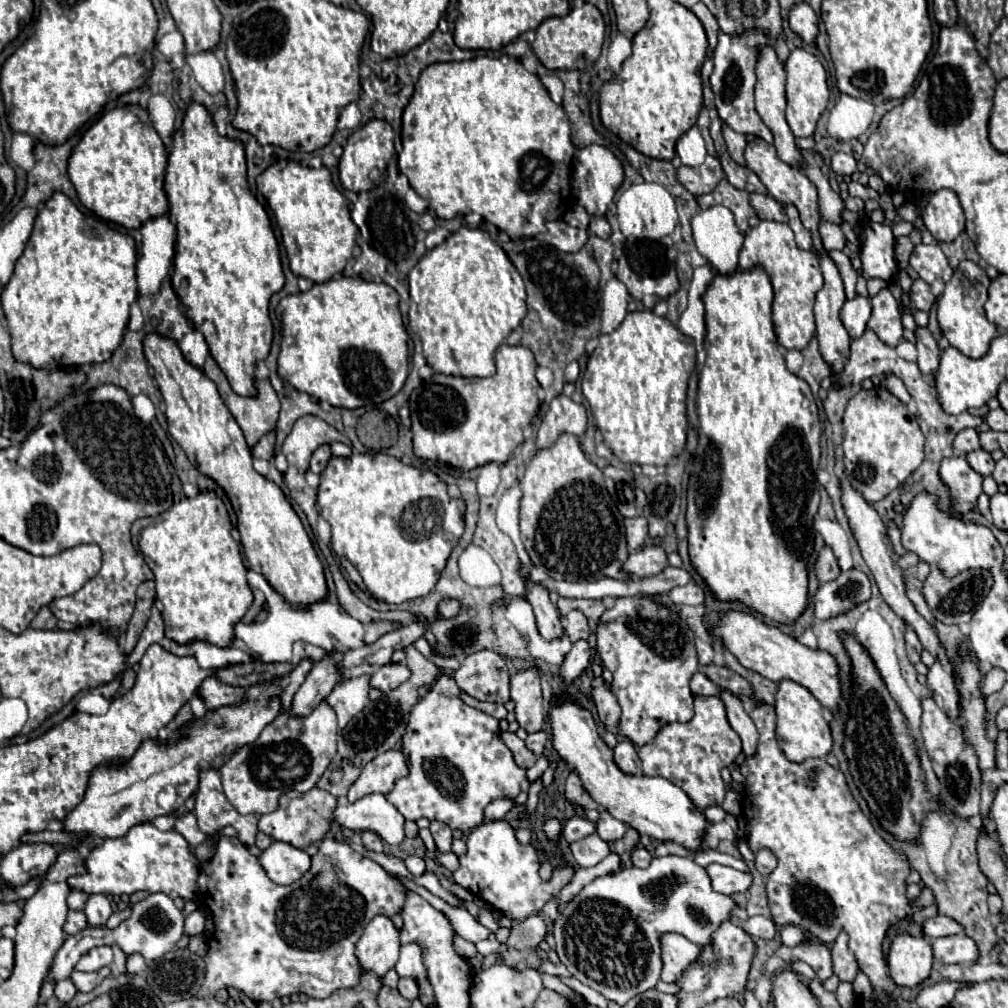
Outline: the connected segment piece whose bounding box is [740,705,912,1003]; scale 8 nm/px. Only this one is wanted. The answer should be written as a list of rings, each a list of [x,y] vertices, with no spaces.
[[[758,705],[750,711],[750,717],[754,721],[754,725],[758,727],[760,733],[760,741],[758,741],[758,753],[754,757],[748,757],[744,761],[744,765],[740,767],[740,773],[746,777],[746,793],[742,795],[742,803],[744,803],[744,817],[748,821],[748,835],[746,835],[746,843],[750,847],[750,851],[758,851],[758,849],[770,849],[776,859],[778,859],[778,867],[772,871],[772,875],[766,879],[766,891],[768,891],[768,905],[770,905],[770,913],[772,913],[772,921],[776,925],[798,925],[806,931],[806,941],[810,941],[812,937],[816,937],[822,943],[832,943],[836,939],[836,935],[840,931],[846,931],[850,935],[850,949],[856,953],[860,971],[864,971],[874,987],[874,991],[878,993],[878,997],[886,1003],[888,1001],[888,993],[896,987],[894,981],[890,979],[888,971],[886,971],[886,963],[884,963],[884,955],[882,955],[882,943],[886,939],[886,933],[890,929],[890,925],[896,925],[898,921],[906,919],[912,915],[912,907],[906,899],[906,877],[910,875],[910,863],[906,861],[906,855],[892,849],[874,829],[872,821],[862,813],[860,805],[856,803],[856,799],[850,793],[850,787],[846,783],[846,777],[840,769],[834,769],[832,765],[826,763],[826,759],[806,759],[804,763],[792,763],[784,757],[782,749],[776,743],[776,713],[774,707],[770,705]]]

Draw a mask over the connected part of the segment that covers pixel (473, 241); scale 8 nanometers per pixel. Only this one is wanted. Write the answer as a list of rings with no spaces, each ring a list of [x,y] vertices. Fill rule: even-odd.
[[[460,227],[408,273],[410,327],[420,335],[428,365],[442,375],[492,377],[494,353],[526,317],[526,291],[516,267],[482,229]]]

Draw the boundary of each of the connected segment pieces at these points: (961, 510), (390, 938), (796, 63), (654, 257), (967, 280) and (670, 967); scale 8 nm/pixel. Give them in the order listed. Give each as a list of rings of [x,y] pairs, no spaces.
[[[946,457],[940,465],[940,479],[950,491],[952,499],[952,513],[954,515],[966,515],[968,511],[976,509],[978,495],[982,493],[982,475],[978,475],[966,461],[966,457]]]
[[[376,915],[356,943],[356,957],[362,971],[374,971],[384,977],[398,961],[400,941],[398,931],[386,915]]]
[[[798,47],[790,53],[784,69],[786,69],[786,99],[788,99],[786,119],[788,119],[788,125],[796,137],[812,137],[816,131],[816,123],[818,123],[820,115],[824,113],[828,99],[830,99],[830,91],[826,85],[826,71],[824,71],[822,63],[812,53],[804,51],[802,47]]]
[[[636,241],[636,243],[626,243],[624,253],[618,259],[618,269],[616,277],[626,285],[628,293],[642,301],[646,309],[652,309],[656,301],[668,299],[676,289],[678,289],[678,277],[676,277],[676,267],[666,255],[666,247],[660,241]]]
[[[962,261],[960,267],[954,271],[952,279],[946,283],[942,297],[938,299],[938,325],[942,335],[948,339],[952,347],[972,359],[984,357],[988,353],[988,345],[996,337],[996,325],[990,323],[984,315],[984,303],[988,299],[990,279],[986,277],[984,269],[972,261]]]
[[[664,933],[664,937],[660,937],[660,949],[662,981],[666,983],[674,983],[700,953],[700,947],[696,943],[678,933]]]

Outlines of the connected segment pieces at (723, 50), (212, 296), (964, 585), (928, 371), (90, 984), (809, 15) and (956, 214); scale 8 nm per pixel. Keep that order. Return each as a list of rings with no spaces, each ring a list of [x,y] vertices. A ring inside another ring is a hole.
[[[718,31],[718,45],[714,51],[714,71],[710,75],[714,101],[716,101],[720,119],[736,133],[756,135],[768,143],[772,143],[772,133],[762,123],[762,119],[758,117],[758,113],[754,109],[754,85],[756,85],[754,71],[756,71],[756,61],[760,57],[760,49],[764,45],[774,47],[774,43],[776,43],[776,39],[768,31],[744,31],[740,35]]]
[[[190,101],[186,107],[186,115],[182,121],[182,127],[174,131],[172,135],[172,151],[168,155],[168,167],[166,167],[166,175],[164,175],[164,191],[166,197],[170,201],[170,221],[176,227],[176,255],[174,255],[174,275],[172,275],[172,287],[178,293],[180,301],[188,307],[188,319],[194,323],[196,329],[200,329],[206,337],[206,343],[210,347],[212,357],[216,359],[216,363],[220,365],[220,369],[226,373],[232,389],[238,395],[254,395],[254,365],[260,359],[266,359],[268,351],[270,351],[270,343],[272,343],[272,321],[268,317],[268,301],[274,293],[278,293],[284,287],[284,273],[282,273],[282,265],[280,265],[280,255],[278,255],[278,241],[274,237],[274,231],[270,227],[270,219],[264,211],[264,207],[256,201],[256,197],[250,193],[248,181],[246,181],[246,157],[244,157],[244,145],[240,145],[240,141],[230,139],[230,137],[222,137],[216,131],[216,125],[212,121],[212,115],[208,113],[208,109],[196,101]]]
[[[932,567],[930,575],[924,579],[922,583],[922,593],[924,599],[928,603],[928,607],[932,609],[934,617],[946,625],[960,625],[960,623],[968,623],[972,619],[972,615],[980,609],[984,597],[990,593],[992,589],[992,573],[984,571],[984,569],[968,569],[964,573],[958,573],[956,577],[944,577],[944,573],[940,573],[940,569]]]
[[[926,327],[916,329],[916,347],[918,347],[918,367],[932,381],[932,373],[936,373],[940,365],[940,349]]]
[[[102,967],[102,969],[98,969],[98,971],[94,971],[94,973],[70,973],[70,979],[72,979],[72,983],[76,985],[78,991],[88,993],[88,991],[92,991],[96,985],[100,985],[102,979],[108,977],[110,973],[112,973],[112,971],[110,971],[108,967]]]
[[[800,3],[794,5],[790,11],[790,29],[804,41],[804,43],[814,43],[818,35],[818,17],[812,11],[810,5]]]
[[[948,189],[936,191],[922,211],[922,221],[936,241],[954,241],[964,231],[964,211],[958,197]]]

